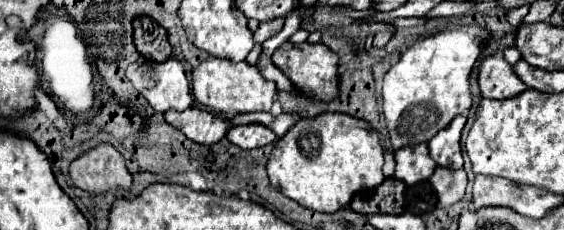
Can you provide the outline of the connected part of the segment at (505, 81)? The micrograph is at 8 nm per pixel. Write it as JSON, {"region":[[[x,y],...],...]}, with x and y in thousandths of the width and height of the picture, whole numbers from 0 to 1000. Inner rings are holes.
{"region":[[[883,222],[851,274],[848,378],[851,404],[865,430],[901,430],[933,387],[933,370],[911,326],[894,239]]]}

